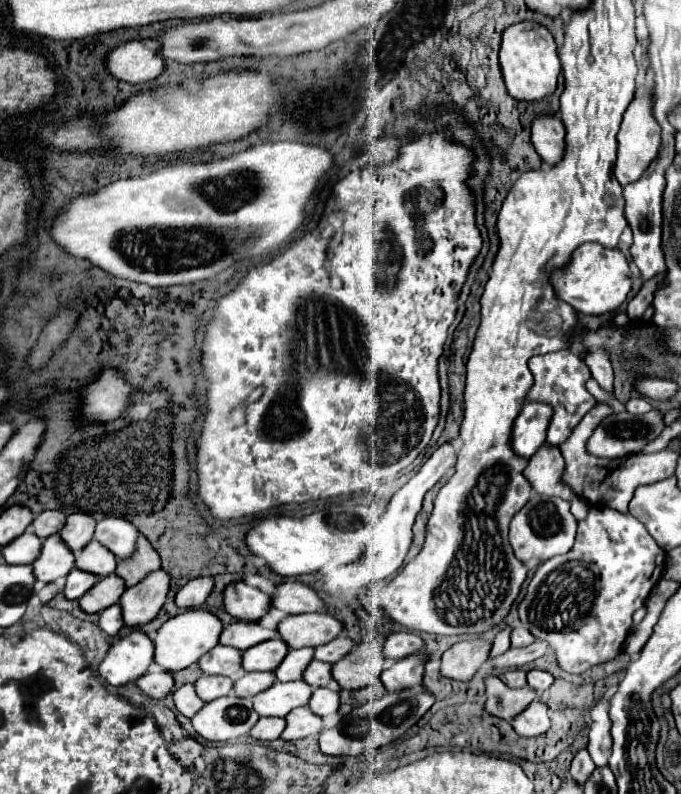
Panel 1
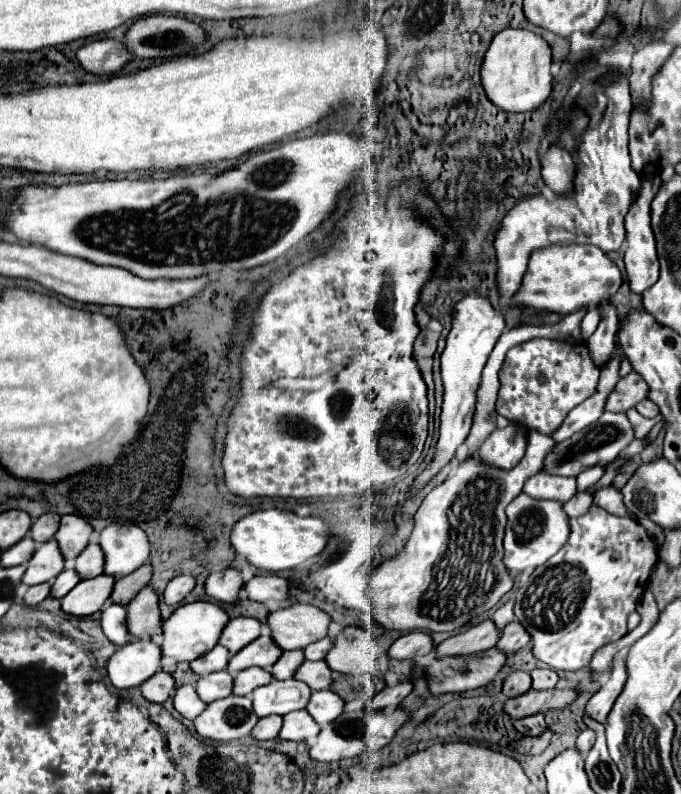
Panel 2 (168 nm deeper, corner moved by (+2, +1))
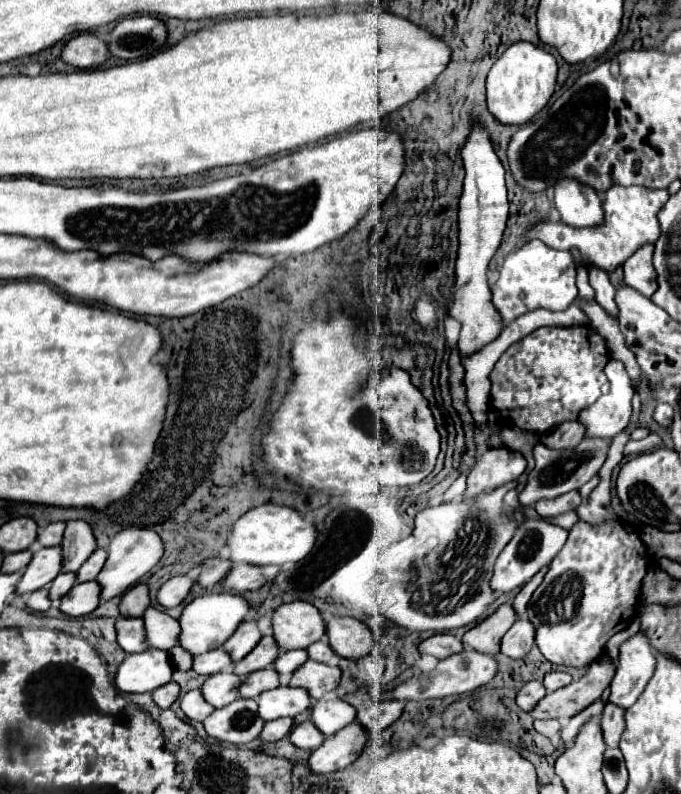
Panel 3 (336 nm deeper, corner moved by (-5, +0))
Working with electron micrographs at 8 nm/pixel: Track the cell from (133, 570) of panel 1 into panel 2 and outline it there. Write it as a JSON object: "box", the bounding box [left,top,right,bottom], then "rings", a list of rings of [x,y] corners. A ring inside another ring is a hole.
{"box":[110,564,152,606],"rings":[[[144,564],[144,568],[138,568],[136,572],[132,572],[132,574],[124,576],[124,578],[116,580],[110,600],[114,604],[126,606],[132,600],[132,596],[136,596],[148,584],[150,576],[152,576],[152,568],[150,568],[150,564]]]}

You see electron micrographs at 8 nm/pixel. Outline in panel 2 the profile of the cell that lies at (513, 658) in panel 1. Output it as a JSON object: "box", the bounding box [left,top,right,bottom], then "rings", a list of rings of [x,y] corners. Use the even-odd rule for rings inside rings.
{"box":[424,648,508,696],"rings":[[[498,648],[468,656],[436,656],[424,670],[428,690],[438,696],[488,686],[506,664],[506,658],[508,654]]]}

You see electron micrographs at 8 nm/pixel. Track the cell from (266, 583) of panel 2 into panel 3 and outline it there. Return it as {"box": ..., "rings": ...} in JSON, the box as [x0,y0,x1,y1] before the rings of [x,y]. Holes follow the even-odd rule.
{"box":[209,565,267,593],"rings":[[[233,565],[233,569],[229,571],[229,575],[225,577],[223,583],[219,583],[217,587],[209,589],[209,591],[223,591],[223,587],[231,587],[237,593],[247,593],[247,591],[257,591],[267,583],[267,579],[261,573],[261,567],[257,565]]]}

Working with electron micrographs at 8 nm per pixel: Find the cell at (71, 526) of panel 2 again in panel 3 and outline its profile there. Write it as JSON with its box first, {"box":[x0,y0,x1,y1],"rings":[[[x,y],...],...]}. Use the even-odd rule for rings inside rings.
{"box":[63,521,97,571],"rings":[[[67,521],[63,535],[63,571],[77,571],[97,549],[95,535],[85,521]]]}

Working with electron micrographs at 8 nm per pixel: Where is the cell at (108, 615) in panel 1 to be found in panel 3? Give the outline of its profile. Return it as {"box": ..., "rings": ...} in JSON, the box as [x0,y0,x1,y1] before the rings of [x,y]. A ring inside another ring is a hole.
{"box":[115,617,147,653],"rings":[[[119,617],[115,621],[117,641],[125,653],[139,653],[147,649],[143,619],[139,617]]]}

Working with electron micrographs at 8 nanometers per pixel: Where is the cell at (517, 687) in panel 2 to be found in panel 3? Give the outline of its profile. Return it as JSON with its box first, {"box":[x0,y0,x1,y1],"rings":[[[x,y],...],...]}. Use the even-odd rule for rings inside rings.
{"box":[517,681,545,711],"rings":[[[529,681],[521,687],[521,691],[517,693],[517,705],[523,709],[523,711],[531,711],[539,701],[541,697],[545,697],[545,687],[541,681]]]}

